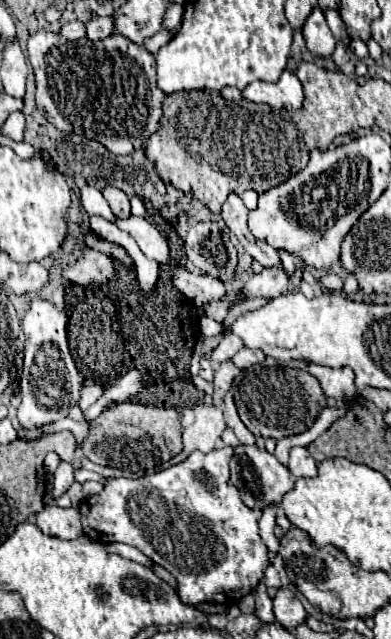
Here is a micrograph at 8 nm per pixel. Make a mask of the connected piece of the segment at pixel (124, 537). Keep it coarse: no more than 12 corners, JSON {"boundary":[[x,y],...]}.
{"boundary":[[194,451],[82,501],[84,533],[176,577],[186,605],[238,603],[270,565],[230,483]]}

